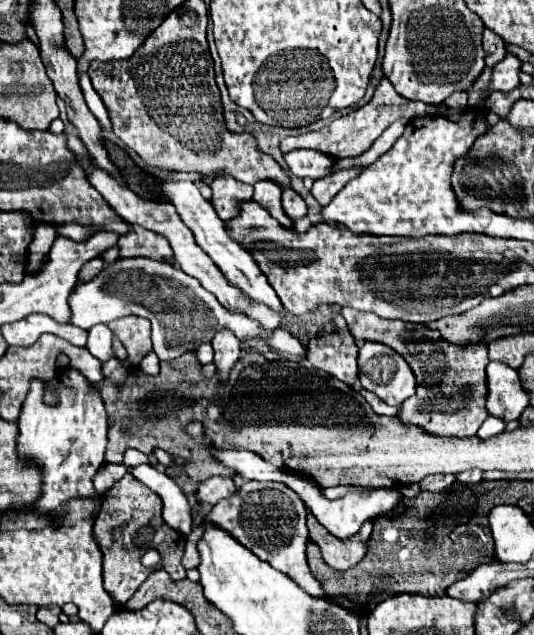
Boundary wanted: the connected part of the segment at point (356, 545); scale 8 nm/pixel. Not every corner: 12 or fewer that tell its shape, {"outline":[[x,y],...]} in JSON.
{"outline":[[312,514],[310,540],[330,568],[348,570],[366,556],[372,522],[338,540]]}

